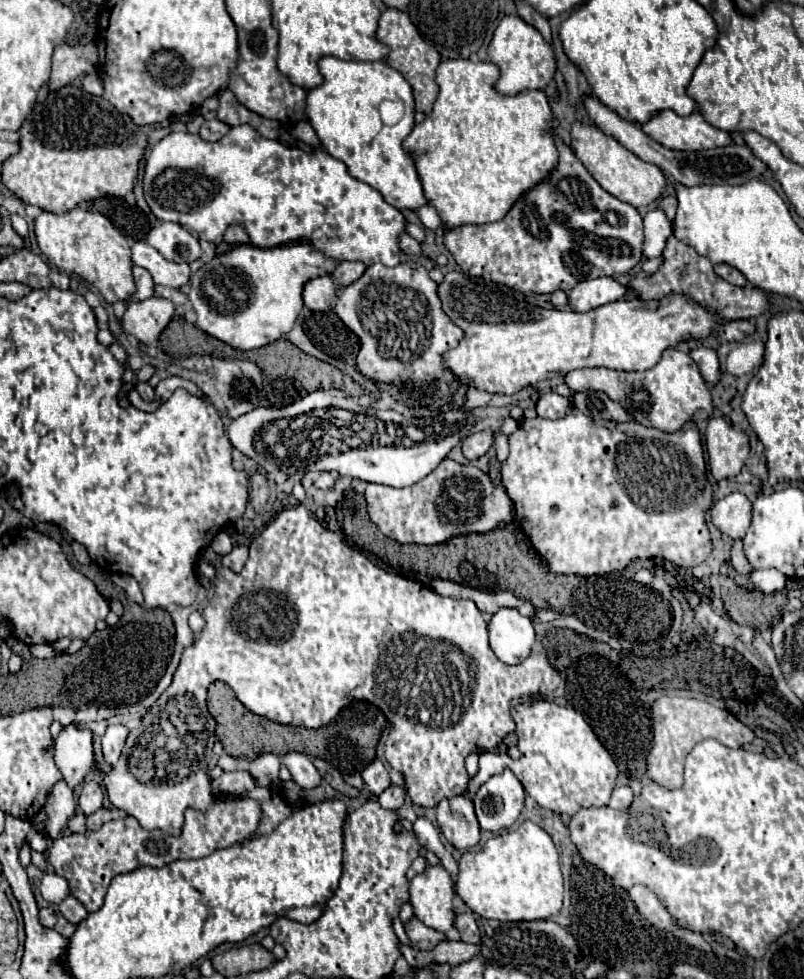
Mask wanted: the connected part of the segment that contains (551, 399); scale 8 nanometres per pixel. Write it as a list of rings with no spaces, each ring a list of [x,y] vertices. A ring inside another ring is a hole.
[[[546,393],[546,395],[542,395],[542,397],[538,399],[536,411],[538,411],[538,415],[544,417],[544,419],[560,419],[560,417],[566,415],[568,405],[570,405],[570,403],[568,403],[566,397],[562,397],[562,395],[558,395],[558,393]]]

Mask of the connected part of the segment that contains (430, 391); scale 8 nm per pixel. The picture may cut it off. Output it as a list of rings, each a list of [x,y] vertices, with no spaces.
[[[414,261],[400,263],[398,267],[370,265],[356,283],[340,293],[334,309],[342,323],[360,339],[356,369],[362,375],[396,387],[410,383],[412,389],[428,397],[434,395],[436,381],[446,371],[444,355],[464,337],[464,331],[444,313],[438,285]]]

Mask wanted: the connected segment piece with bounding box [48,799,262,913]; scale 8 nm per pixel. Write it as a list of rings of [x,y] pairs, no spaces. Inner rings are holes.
[[[216,799],[206,811],[188,809],[182,835],[172,837],[162,831],[146,831],[134,817],[128,815],[124,819],[104,823],[98,831],[70,833],[54,839],[48,849],[48,861],[54,871],[68,881],[70,893],[82,901],[88,913],[92,913],[102,907],[112,877],[134,871],[134,867],[140,865],[164,867],[176,859],[206,857],[216,849],[248,839],[256,831],[260,817],[262,811],[252,799]]]

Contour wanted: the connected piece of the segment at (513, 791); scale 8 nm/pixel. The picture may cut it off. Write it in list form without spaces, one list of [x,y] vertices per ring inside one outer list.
[[[510,769],[490,777],[472,799],[482,831],[510,827],[524,809],[524,787]]]

